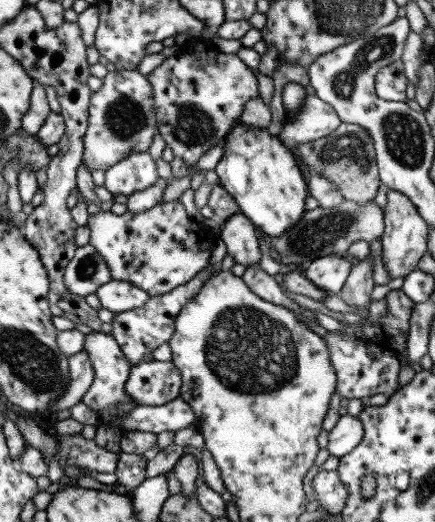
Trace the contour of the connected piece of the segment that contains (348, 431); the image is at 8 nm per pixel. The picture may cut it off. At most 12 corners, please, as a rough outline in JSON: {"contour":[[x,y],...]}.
{"contour":[[340,416],[328,437],[328,452],[340,458],[364,437],[358,417]]}

